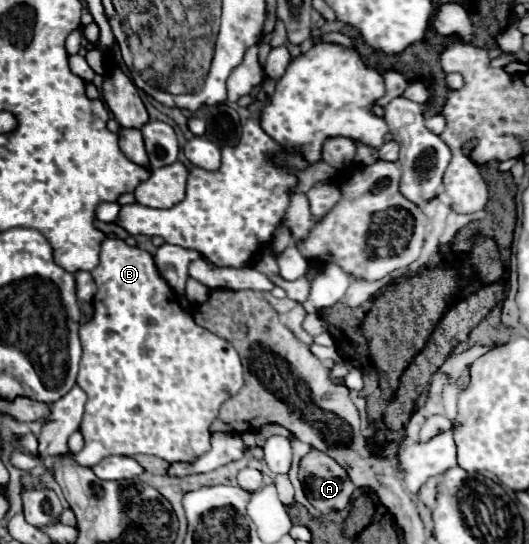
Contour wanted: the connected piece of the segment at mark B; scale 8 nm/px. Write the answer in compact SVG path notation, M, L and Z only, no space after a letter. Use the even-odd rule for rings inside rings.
M106 238L102 242L102 250L100 250L100 264L92 270L94 282L98 286L98 292L92 300L94 304L94 316L90 322L80 326L80 342L82 342L82 360L80 360L80 372L78 372L78 386L88 394L88 402L86 402L86 412L84 412L84 420L80 424L80 432L86 440L86 446L82 452L74 454L74 460L80 466L96 466L102 458L112 456L112 454L122 454L122 456L132 456L132 454L152 454L152 456L160 456L166 458L168 462L194 462L198 460L202 454L206 454L210 450L210 424L214 422L220 404L238 394L238 390L244 384L244 368L240 362L238 352L234 350L234 346L230 342L226 342L224 338L208 332L206 328L198 326L192 316L188 316L180 304L178 298L174 294L174 290L170 290L170 286L166 286L166 282L162 282L162 276L158 274L156 266L154 266L154 258L146 252L140 250L138 246L128 246L124 240L120 238Z

